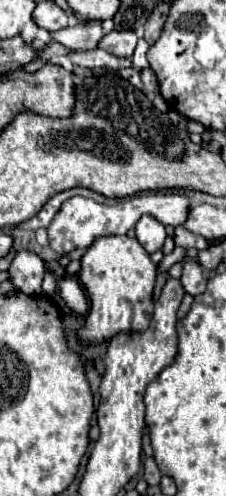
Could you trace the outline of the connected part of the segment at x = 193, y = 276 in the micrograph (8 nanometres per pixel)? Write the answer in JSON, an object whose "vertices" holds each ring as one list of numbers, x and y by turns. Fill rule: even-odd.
{"vertices":[[187,260,185,262,183,276,181,276,181,284,183,284,185,292,191,294,191,296,203,294,203,290,207,288,207,278,203,274,203,268,195,260]]}

